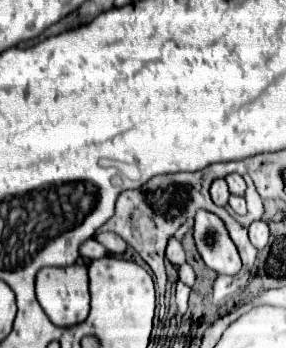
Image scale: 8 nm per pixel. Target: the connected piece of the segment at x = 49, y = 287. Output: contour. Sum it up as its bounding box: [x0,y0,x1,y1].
[36,265,90,327]

